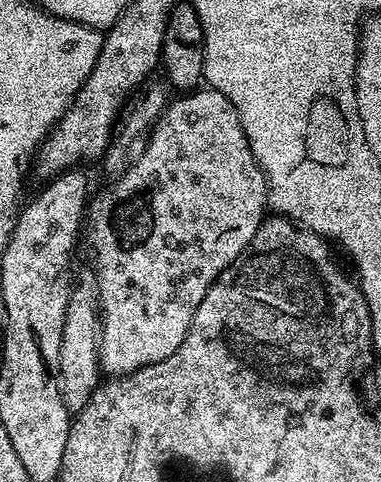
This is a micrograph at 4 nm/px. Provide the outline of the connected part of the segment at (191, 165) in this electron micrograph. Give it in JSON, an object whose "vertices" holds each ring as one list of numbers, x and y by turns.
{"vertices":[[197,89,176,98,180,99,174,100,173,103,171,100,147,132,148,144,141,149,140,156,133,163,131,160,124,170,113,178,116,180,105,191,100,191,97,195,95,192,86,208,86,243,88,239,89,245,92,246,92,263,96,266,96,293,100,297,100,370,108,377,129,375,146,365,166,361,166,357,170,357,180,348,186,333,192,328,198,305,202,305,206,293,217,277,244,252,246,245,250,245,254,233,258,233,261,223,266,218,268,182,263,169,256,164,250,141,246,141,238,109,230,105,225,95,211,89]]}

